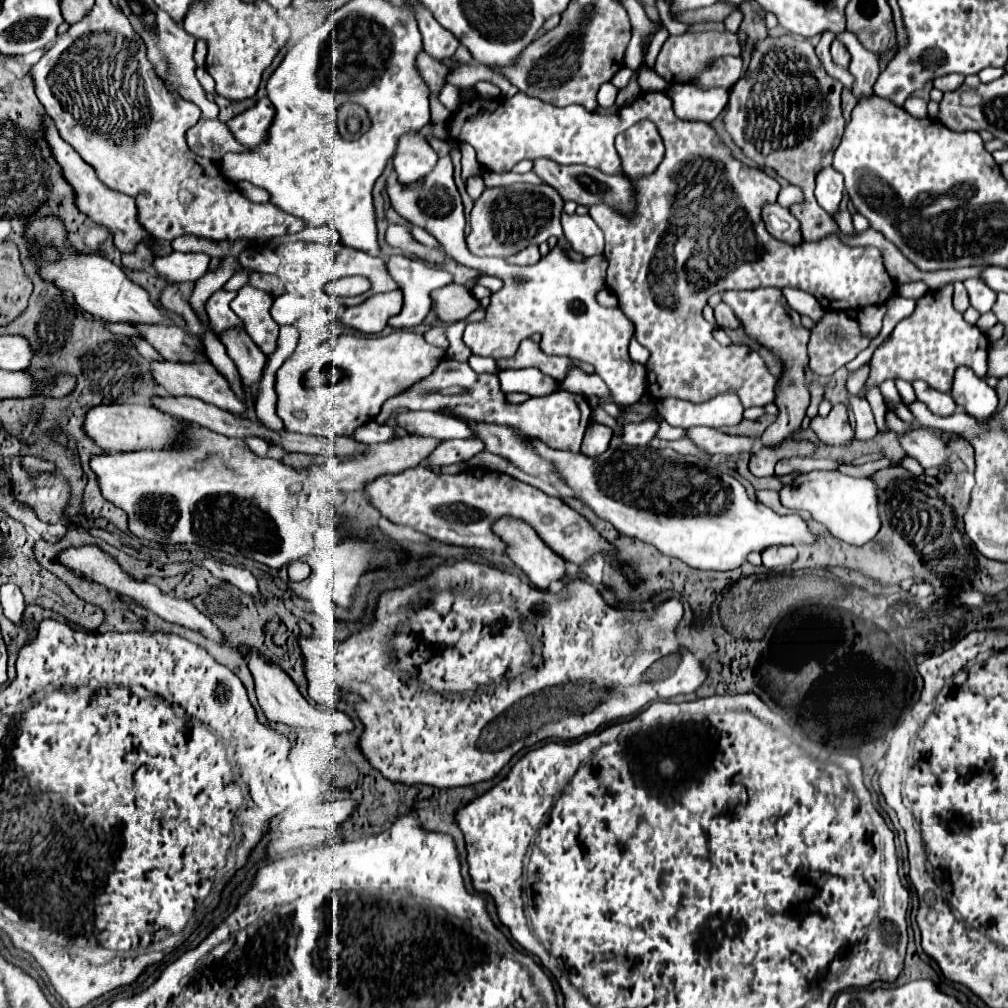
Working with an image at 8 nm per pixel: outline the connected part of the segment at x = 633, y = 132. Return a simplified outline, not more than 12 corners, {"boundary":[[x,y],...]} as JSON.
{"boundary":[[652,121],[618,135],[622,173],[632,181],[652,175],[664,159]]}

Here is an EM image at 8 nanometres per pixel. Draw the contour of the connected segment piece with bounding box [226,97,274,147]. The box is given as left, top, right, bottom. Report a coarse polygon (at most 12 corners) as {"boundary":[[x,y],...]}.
{"boundary":[[268,97],[226,125],[242,145],[264,141],[274,117]]}

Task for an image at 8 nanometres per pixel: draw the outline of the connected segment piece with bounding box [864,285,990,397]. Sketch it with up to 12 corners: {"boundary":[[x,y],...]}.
{"boundary":[[930,289],[870,361],[870,387],[922,379],[952,391],[988,373],[988,337]]}

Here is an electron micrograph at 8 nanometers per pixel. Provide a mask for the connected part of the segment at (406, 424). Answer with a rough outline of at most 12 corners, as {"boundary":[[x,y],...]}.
{"boundary":[[400,413],[398,427],[438,441],[476,437],[462,419]]}

